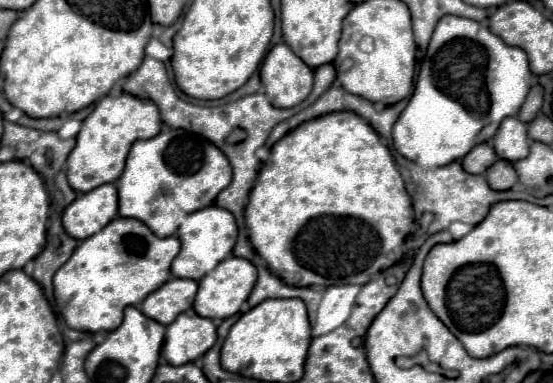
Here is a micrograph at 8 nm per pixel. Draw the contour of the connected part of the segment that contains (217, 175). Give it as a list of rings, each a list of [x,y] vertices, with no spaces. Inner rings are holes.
[[[187,130],[161,132],[155,138],[133,142],[125,170],[115,182],[119,192],[119,216],[137,218],[157,236],[167,238],[177,232],[187,214],[213,204],[229,182],[229,160],[215,144]]]

